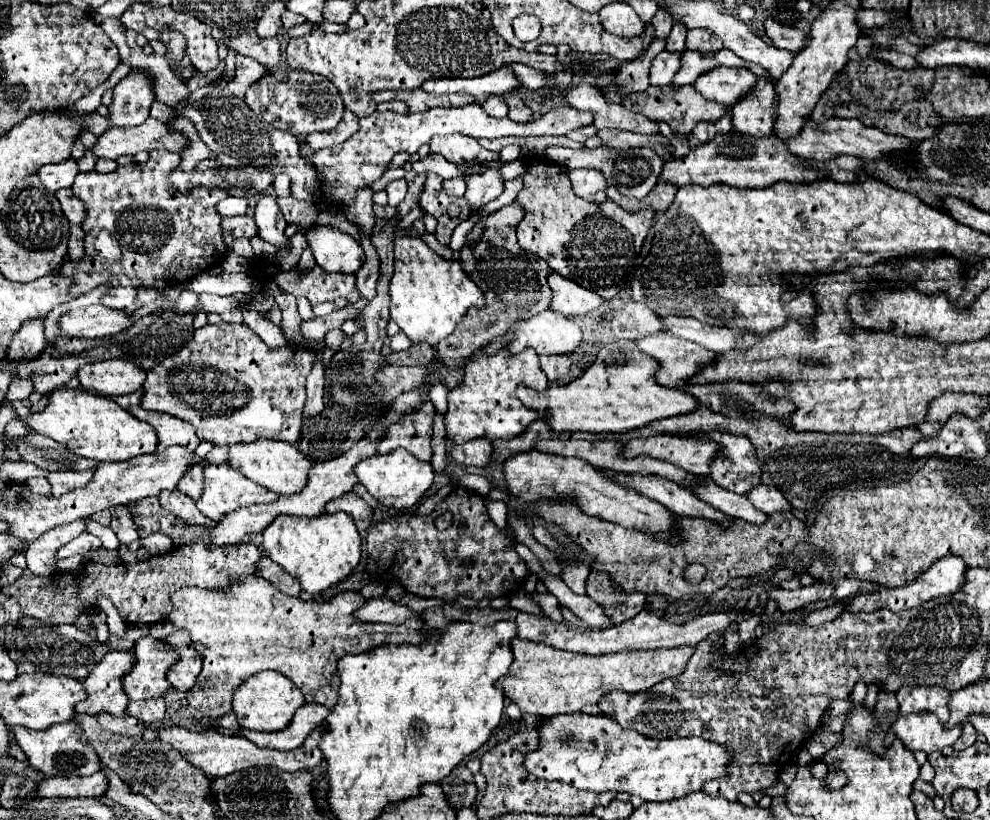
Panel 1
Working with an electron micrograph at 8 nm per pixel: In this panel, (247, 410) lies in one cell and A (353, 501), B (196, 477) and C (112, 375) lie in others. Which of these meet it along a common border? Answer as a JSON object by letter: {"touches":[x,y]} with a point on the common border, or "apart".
{"A":"apart","B":"apart","C":{"touches":[145,379]}}

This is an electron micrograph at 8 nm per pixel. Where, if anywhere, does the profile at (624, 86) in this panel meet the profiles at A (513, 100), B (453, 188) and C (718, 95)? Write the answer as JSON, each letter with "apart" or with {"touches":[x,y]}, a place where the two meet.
{"A":"apart","B":"apart","C":"apart"}

